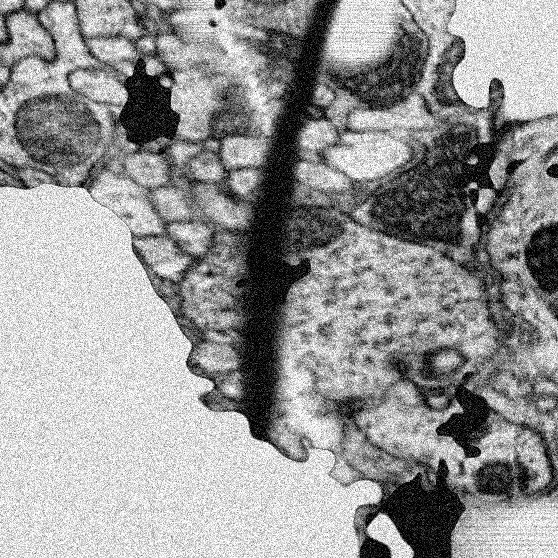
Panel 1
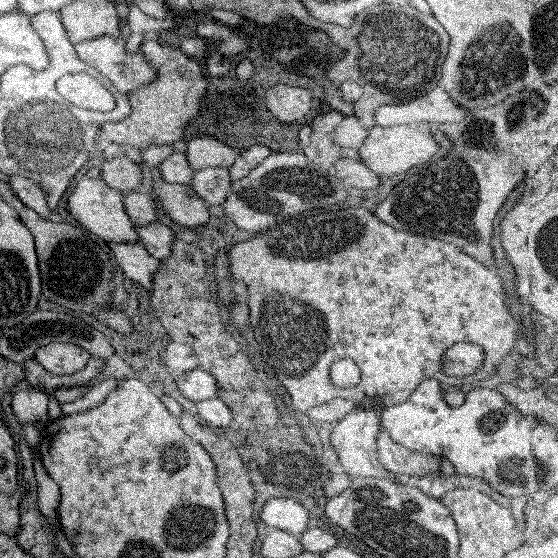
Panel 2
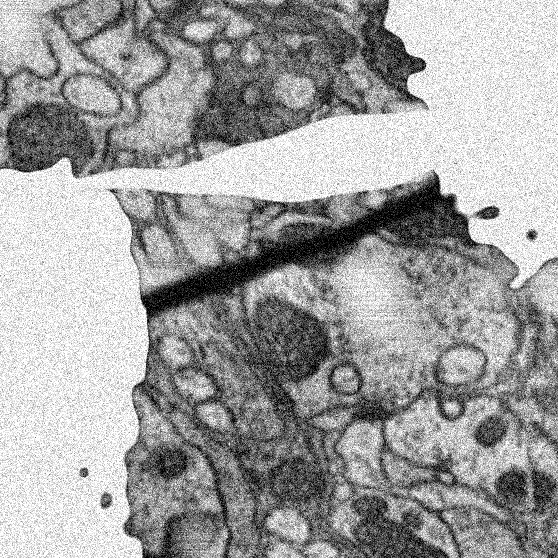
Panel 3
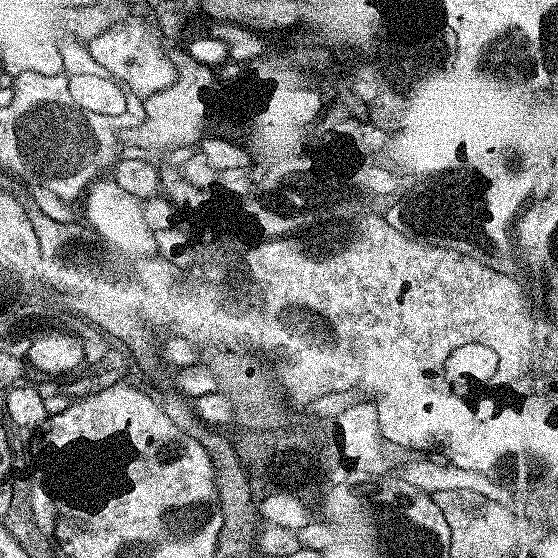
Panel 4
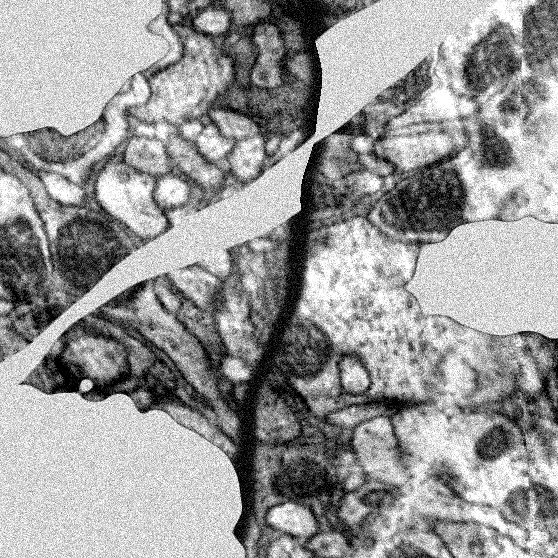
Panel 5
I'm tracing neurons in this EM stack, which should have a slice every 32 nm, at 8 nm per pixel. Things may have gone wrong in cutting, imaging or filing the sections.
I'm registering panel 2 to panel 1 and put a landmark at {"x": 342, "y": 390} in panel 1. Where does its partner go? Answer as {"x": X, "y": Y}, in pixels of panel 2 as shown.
{"x": 377, "y": 387}

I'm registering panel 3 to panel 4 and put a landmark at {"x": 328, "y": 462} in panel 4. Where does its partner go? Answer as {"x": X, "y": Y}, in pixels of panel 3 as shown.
{"x": 337, "y": 476}

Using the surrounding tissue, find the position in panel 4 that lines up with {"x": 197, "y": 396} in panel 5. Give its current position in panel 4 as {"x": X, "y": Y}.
{"x": 146, "y": 379}

